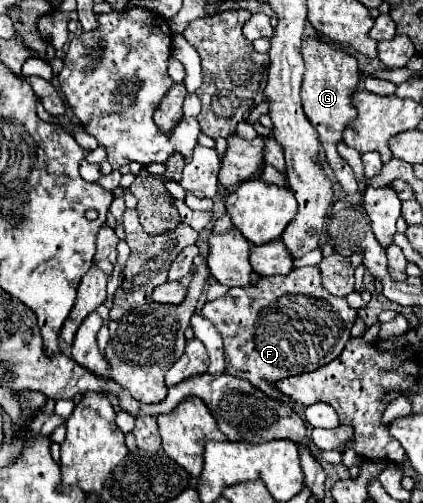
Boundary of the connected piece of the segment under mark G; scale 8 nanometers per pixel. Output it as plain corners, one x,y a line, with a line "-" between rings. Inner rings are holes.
305,38
301,42
301,56
305,62
305,76
301,82
301,106
305,110
305,116
309,118
309,122
313,124
313,128
319,134
319,140
323,144
325,150
325,158
329,162
329,166
335,170
335,176
339,180
339,184
343,186
343,190
347,194
355,194
357,192
357,180
353,176
351,166
337,154
337,142
341,140
341,132
345,130
345,126
349,122
353,122
355,118
355,110
351,104
351,96
353,90
357,90
359,86
359,68
357,68
357,60
343,52
341,48
321,42
317,38

